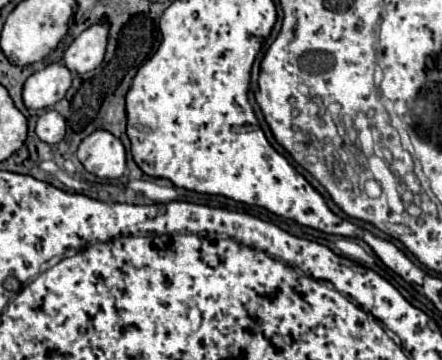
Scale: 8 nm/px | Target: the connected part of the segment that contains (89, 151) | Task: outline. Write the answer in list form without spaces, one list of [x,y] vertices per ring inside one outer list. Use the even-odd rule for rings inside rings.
[[[96,130],[80,142],[78,160],[90,174],[102,180],[116,180],[126,170],[124,144],[106,130]]]

